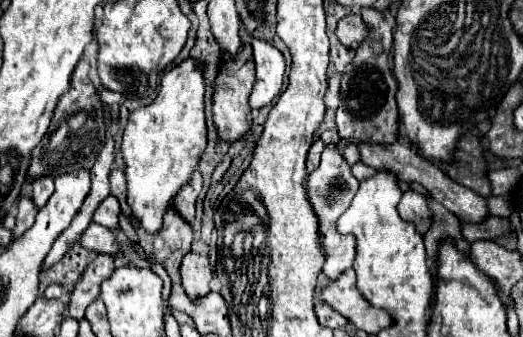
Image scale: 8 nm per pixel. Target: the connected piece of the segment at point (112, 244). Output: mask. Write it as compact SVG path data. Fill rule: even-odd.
M94 222L80 236L80 244L90 252L94 252L94 250L96 252L110 252L110 254L122 252L122 246L116 242L114 234L108 228L104 228L100 224L94 224Z

